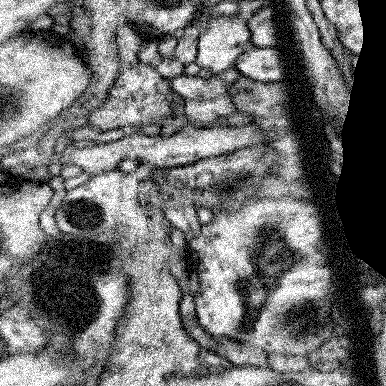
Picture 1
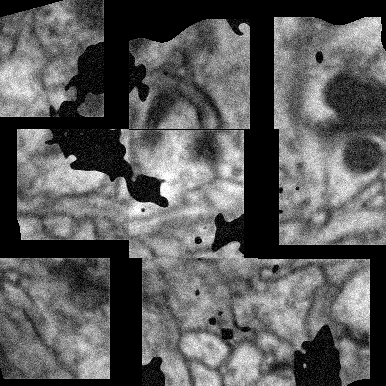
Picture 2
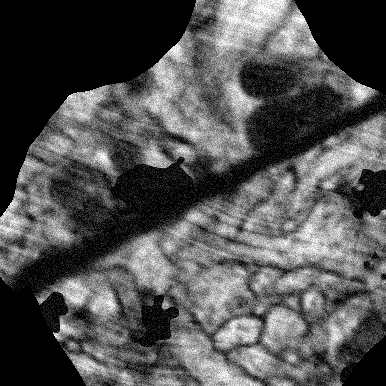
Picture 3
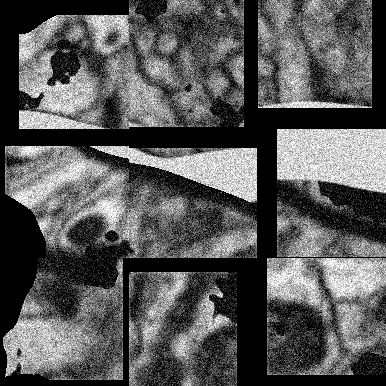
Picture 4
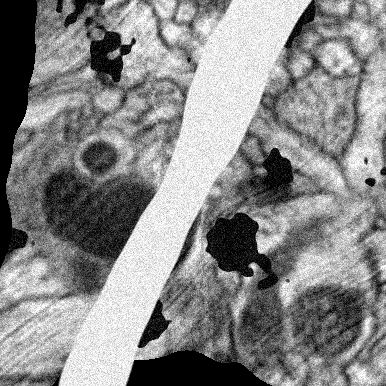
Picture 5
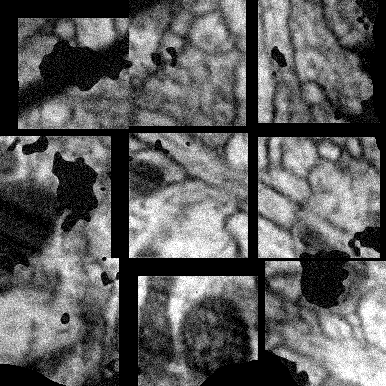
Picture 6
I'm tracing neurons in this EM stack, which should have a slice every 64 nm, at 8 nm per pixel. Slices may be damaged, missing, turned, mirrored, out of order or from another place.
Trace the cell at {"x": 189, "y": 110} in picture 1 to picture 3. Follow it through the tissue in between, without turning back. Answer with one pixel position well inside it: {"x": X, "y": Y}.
{"x": 261, "y": 283}

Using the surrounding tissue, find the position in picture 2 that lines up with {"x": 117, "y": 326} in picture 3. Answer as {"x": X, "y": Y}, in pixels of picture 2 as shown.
{"x": 58, "y": 275}

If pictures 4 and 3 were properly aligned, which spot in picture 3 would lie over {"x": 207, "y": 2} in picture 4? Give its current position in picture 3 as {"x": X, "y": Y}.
{"x": 309, "y": 355}

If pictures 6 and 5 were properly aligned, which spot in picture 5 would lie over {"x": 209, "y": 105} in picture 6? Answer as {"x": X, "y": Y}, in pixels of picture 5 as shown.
{"x": 332, "y": 122}

